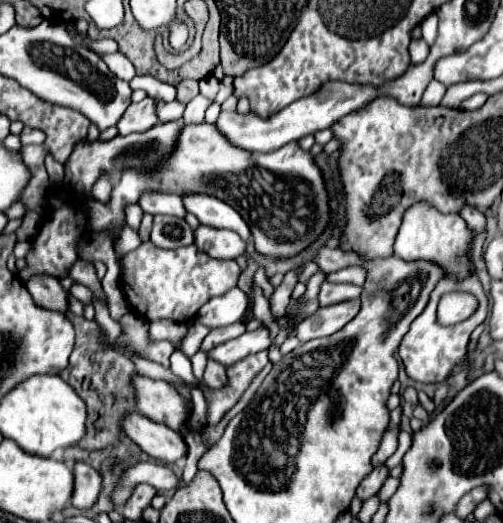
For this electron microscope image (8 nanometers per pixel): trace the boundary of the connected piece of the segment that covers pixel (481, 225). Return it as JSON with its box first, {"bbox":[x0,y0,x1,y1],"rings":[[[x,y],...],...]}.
{"bbox":[463,210,485,234],"rings":[[[463,210],[463,220],[467,222],[467,226],[475,232],[475,234],[479,234],[479,232],[485,232],[485,216],[483,214],[479,214],[477,210]]]}

